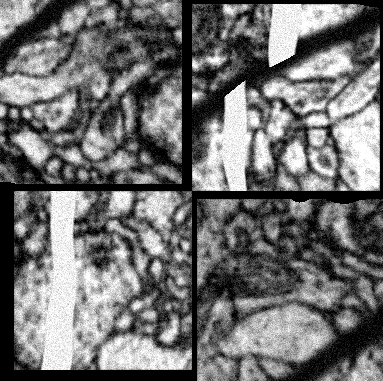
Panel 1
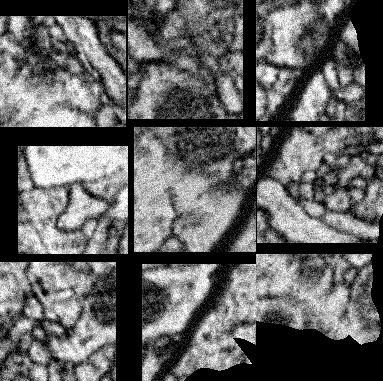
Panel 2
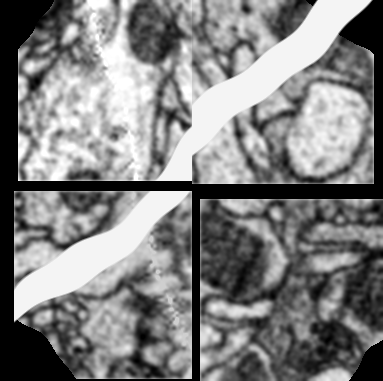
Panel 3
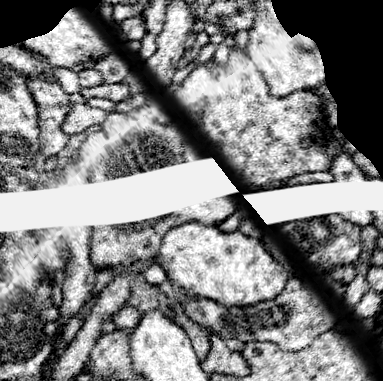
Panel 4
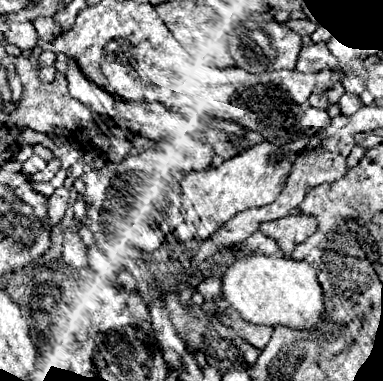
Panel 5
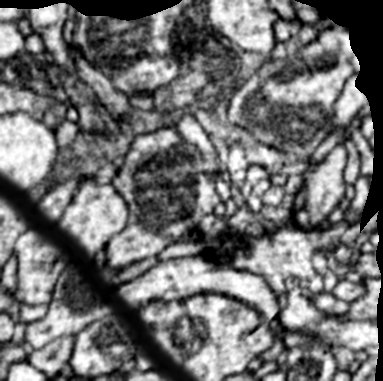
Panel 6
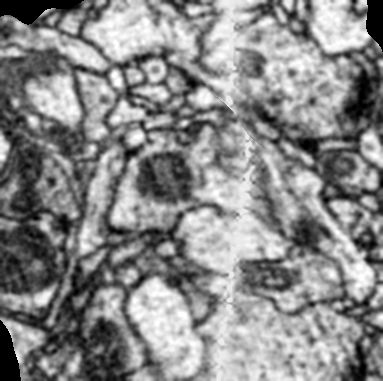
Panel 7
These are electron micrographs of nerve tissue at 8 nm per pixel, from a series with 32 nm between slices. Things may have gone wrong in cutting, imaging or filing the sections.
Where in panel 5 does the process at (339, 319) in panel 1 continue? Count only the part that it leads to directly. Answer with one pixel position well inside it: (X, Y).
(211, 287)

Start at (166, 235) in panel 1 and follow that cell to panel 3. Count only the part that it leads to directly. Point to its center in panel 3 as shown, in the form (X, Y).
(112, 329)

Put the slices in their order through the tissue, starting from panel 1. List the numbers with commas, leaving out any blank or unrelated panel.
1, 7, 4, 2, 3, 6, 5

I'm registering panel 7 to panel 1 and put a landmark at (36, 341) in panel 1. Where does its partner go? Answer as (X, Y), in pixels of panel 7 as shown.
(334, 88)

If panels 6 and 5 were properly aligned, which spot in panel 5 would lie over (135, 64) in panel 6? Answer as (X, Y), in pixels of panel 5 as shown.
(117, 322)

